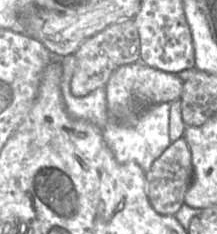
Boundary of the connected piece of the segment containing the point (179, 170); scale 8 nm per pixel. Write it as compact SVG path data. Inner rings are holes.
M184 137L172 142L145 174L146 195L152 208L161 215L175 215L182 207L193 181L191 151Z

